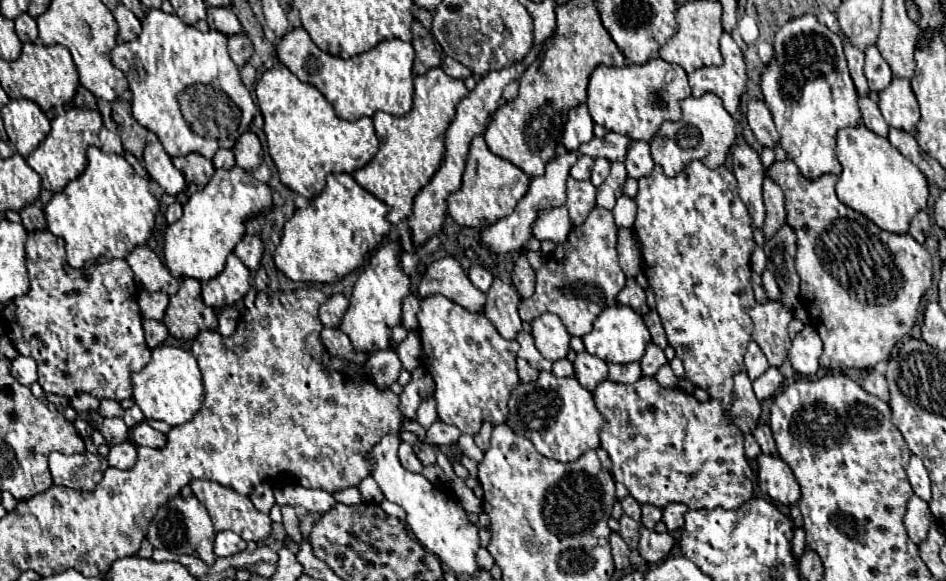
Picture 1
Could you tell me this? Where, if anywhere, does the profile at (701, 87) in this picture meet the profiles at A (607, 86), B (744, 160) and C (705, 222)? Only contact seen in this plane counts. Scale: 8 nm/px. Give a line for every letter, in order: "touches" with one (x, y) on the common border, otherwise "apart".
A: touches (689, 84)
B: apart
C: apart

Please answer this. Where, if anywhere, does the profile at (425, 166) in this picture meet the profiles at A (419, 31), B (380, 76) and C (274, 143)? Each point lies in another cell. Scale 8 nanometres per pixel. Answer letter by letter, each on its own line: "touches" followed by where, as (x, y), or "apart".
A: touches (427, 70)
B: touches (401, 114)
C: touches (376, 151)

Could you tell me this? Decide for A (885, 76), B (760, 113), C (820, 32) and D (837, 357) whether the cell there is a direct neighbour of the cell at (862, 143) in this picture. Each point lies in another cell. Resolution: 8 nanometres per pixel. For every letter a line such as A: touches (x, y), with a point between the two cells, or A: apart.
A: apart
B: apart
C: touches (836, 145)
D: touches (863, 214)

